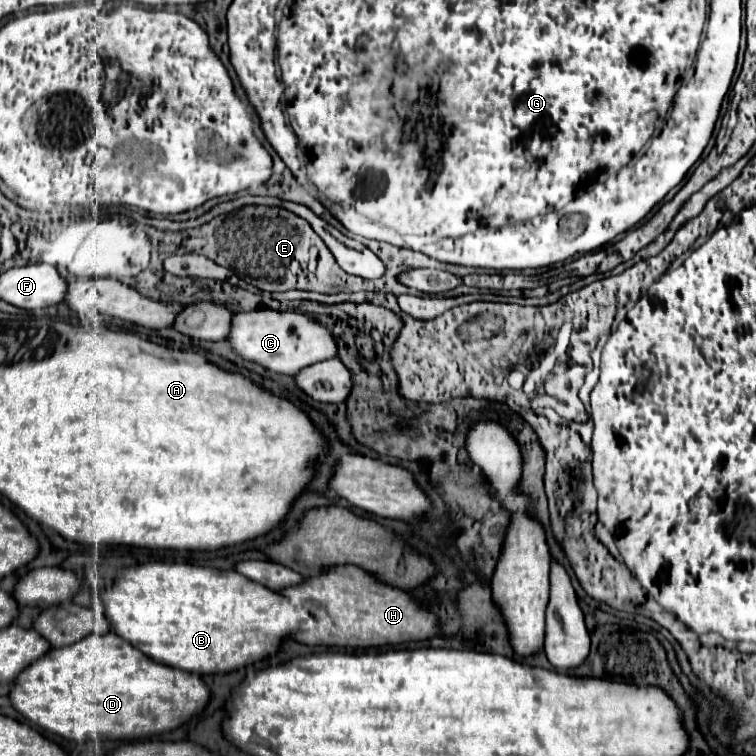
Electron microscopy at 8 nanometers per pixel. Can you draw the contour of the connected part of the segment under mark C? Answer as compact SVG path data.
M257 309L249 313L237 313L233 315L231 331L225 337L225 341L229 343L231 351L241 359L281 375L293 375L303 367L331 359L337 353L337 347L329 329L325 329L315 319L295 311L279 313L269 309Z

